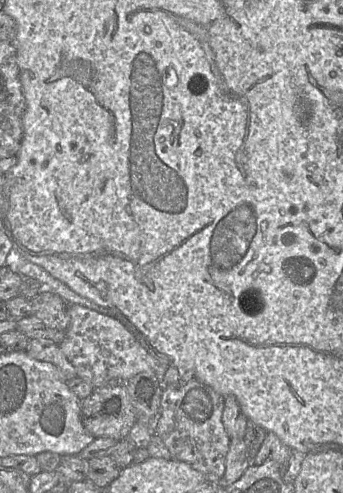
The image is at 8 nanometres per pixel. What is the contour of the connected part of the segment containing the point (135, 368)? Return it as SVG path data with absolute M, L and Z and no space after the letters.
M69 304L68 314L70 323L59 347L74 366L77 377L94 389L111 383L126 383L141 372L155 372L158 360L146 351L119 320L77 304Z

